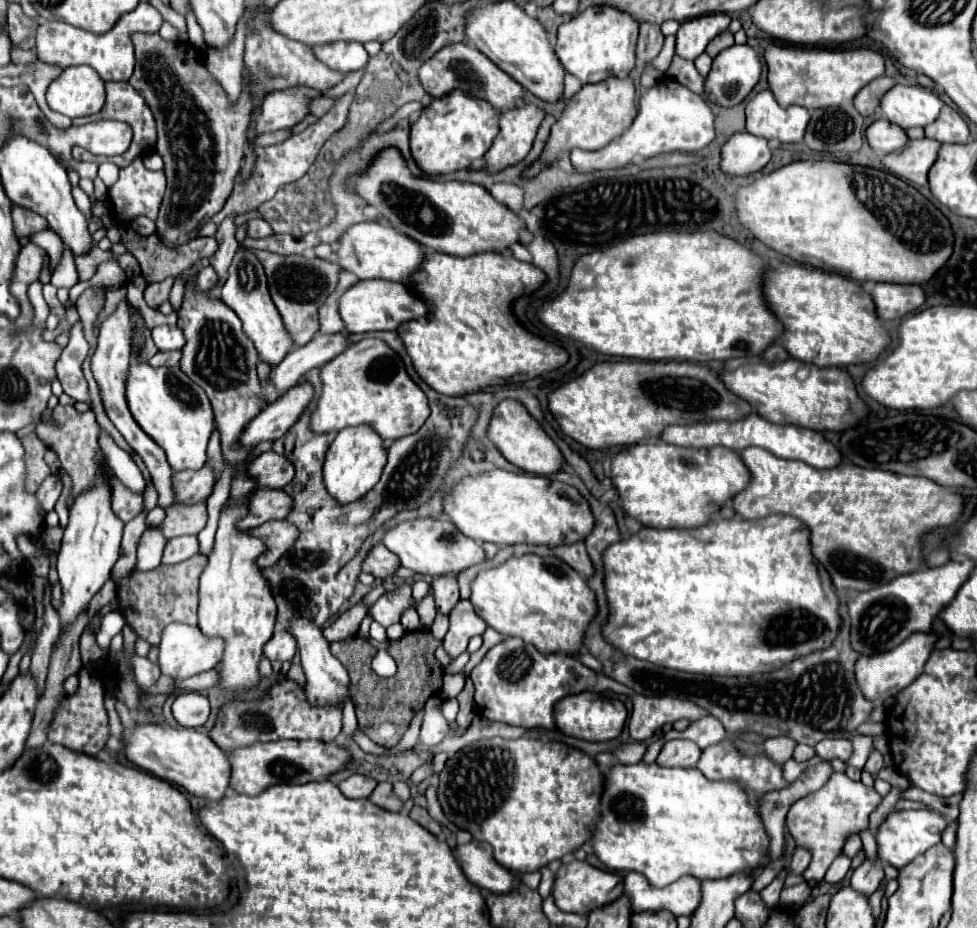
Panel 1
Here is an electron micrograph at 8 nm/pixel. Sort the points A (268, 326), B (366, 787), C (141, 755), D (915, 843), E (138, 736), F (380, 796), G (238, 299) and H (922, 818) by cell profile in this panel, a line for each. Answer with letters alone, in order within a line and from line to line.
A G
B
C E
D H
F

